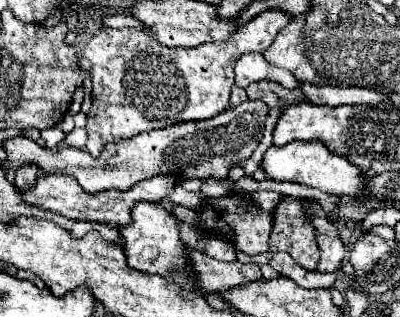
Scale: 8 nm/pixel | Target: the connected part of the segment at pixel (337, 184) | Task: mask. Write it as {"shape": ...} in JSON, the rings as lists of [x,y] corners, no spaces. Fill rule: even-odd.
{"shape":[[[291,141],[283,147],[273,145],[263,155],[261,167],[263,171],[269,173],[271,179],[301,183],[301,185],[315,187],[333,195],[361,195],[361,189],[365,185],[363,171],[359,171],[347,159],[327,151],[327,147],[323,147],[323,143],[319,141]]]}

